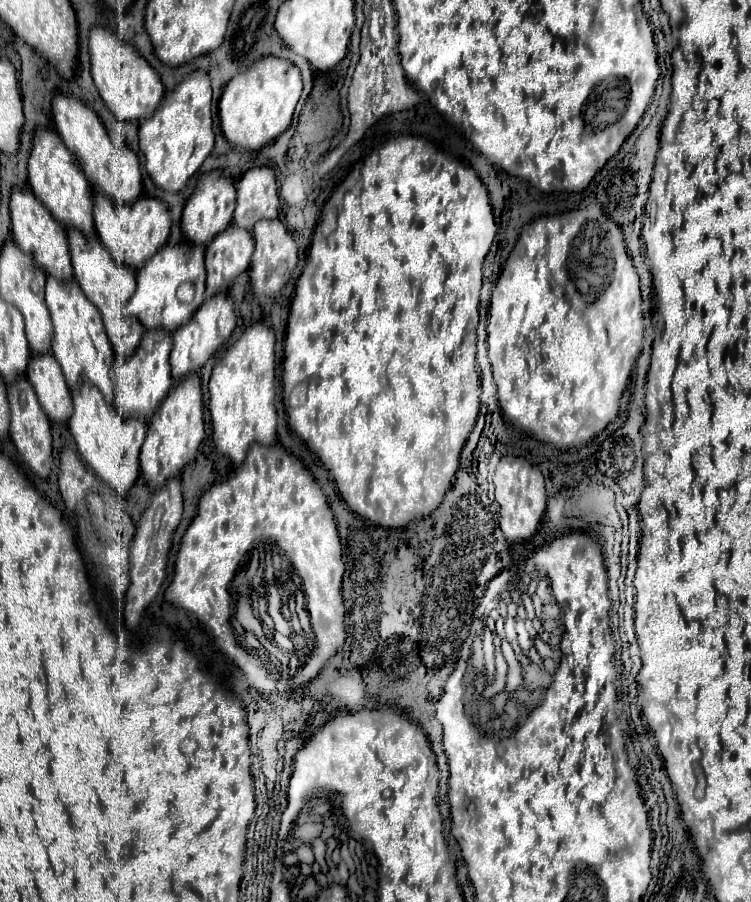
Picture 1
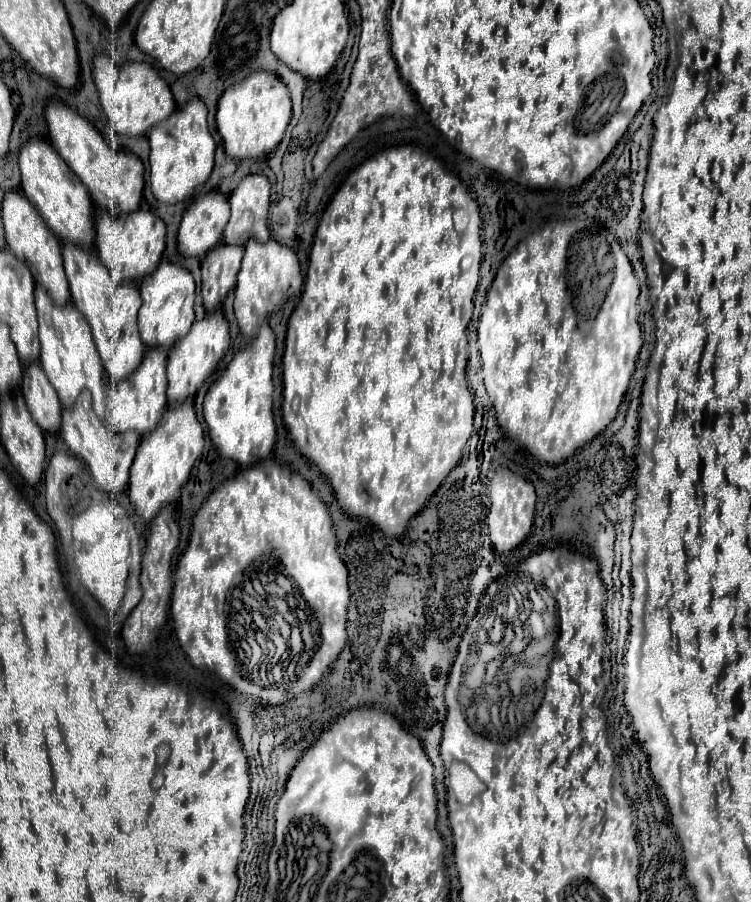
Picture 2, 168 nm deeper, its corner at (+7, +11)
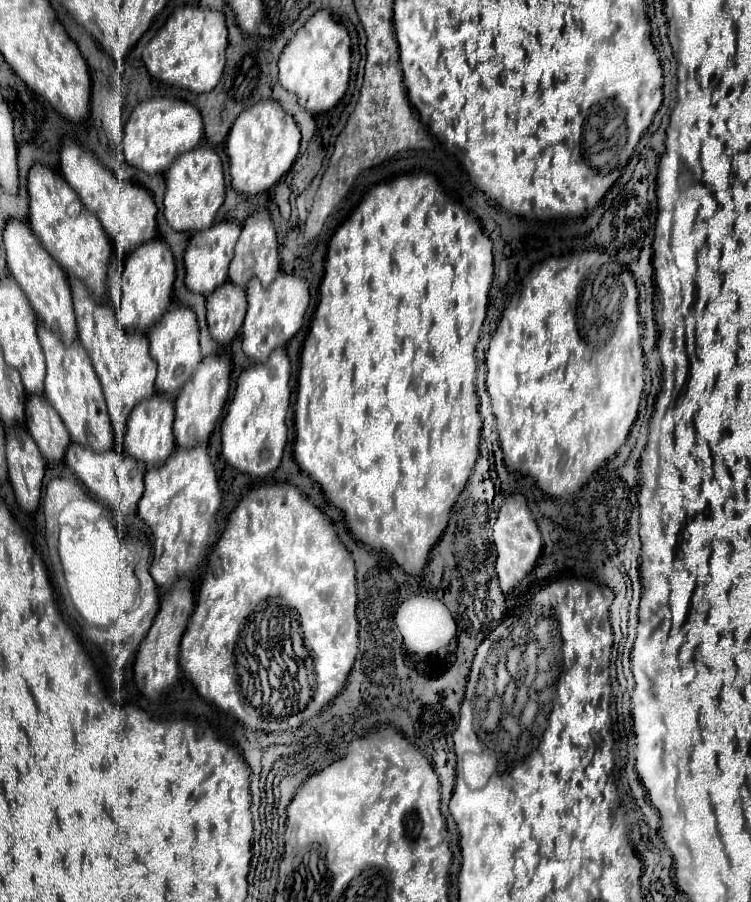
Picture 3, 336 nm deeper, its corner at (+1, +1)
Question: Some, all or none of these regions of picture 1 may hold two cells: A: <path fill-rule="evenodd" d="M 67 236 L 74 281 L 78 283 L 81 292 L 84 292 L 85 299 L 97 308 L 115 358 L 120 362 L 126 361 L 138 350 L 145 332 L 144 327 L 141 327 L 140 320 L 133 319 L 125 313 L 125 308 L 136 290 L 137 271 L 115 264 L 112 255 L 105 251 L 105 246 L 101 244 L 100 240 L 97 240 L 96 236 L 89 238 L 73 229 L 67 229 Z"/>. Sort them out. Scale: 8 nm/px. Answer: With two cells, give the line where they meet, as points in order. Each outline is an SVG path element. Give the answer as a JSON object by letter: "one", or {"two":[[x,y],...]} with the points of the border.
{"A":"one"}

